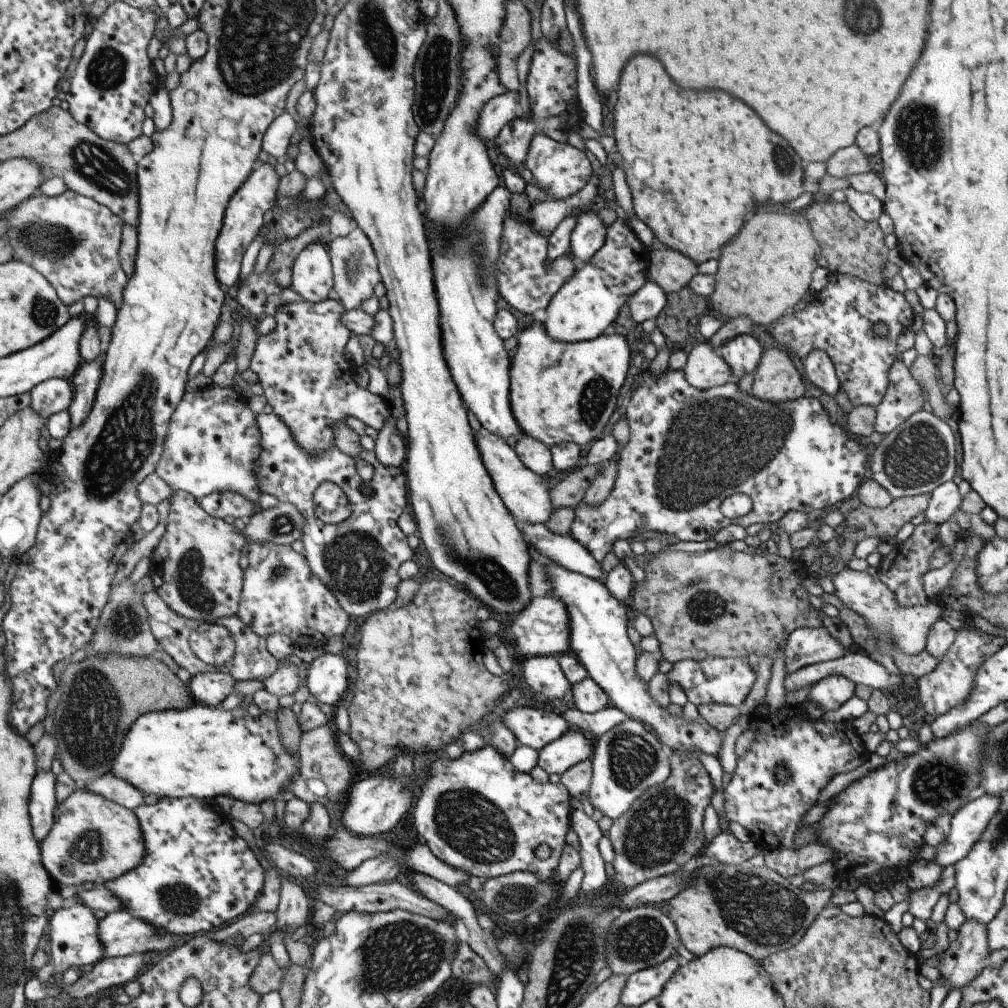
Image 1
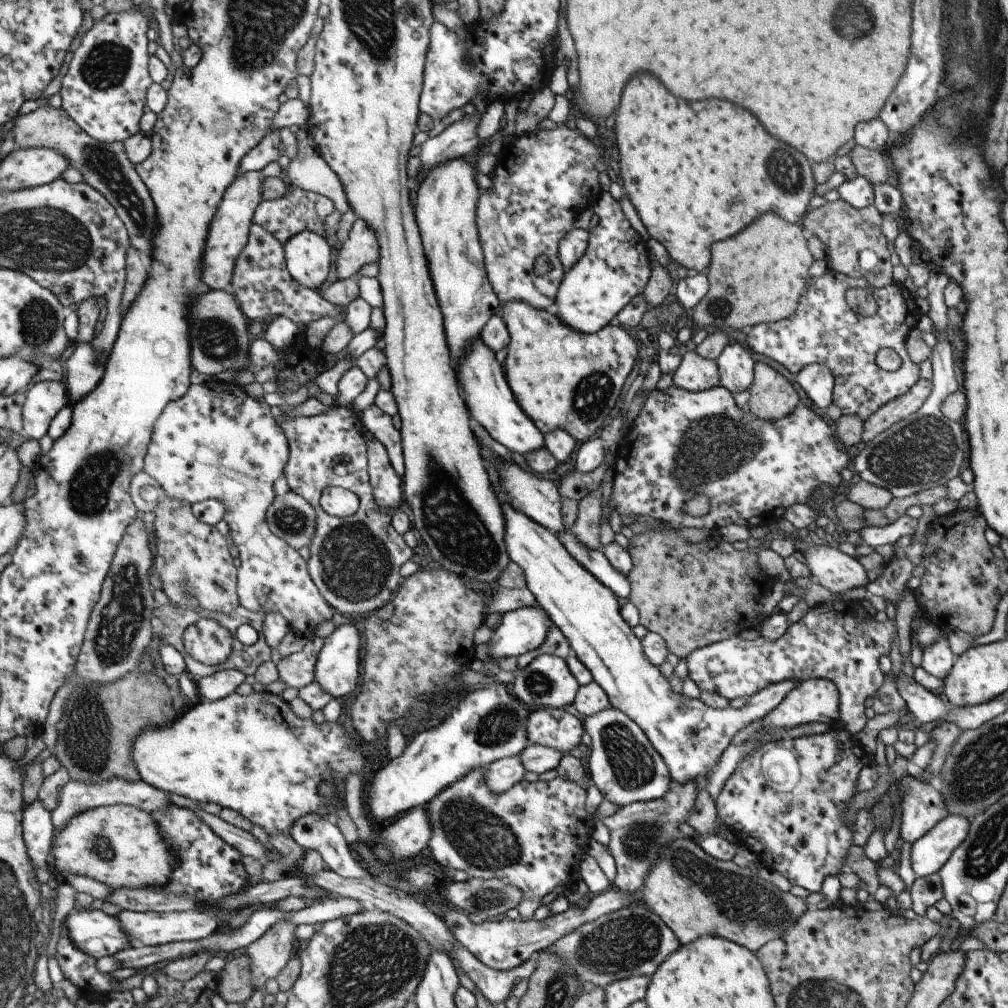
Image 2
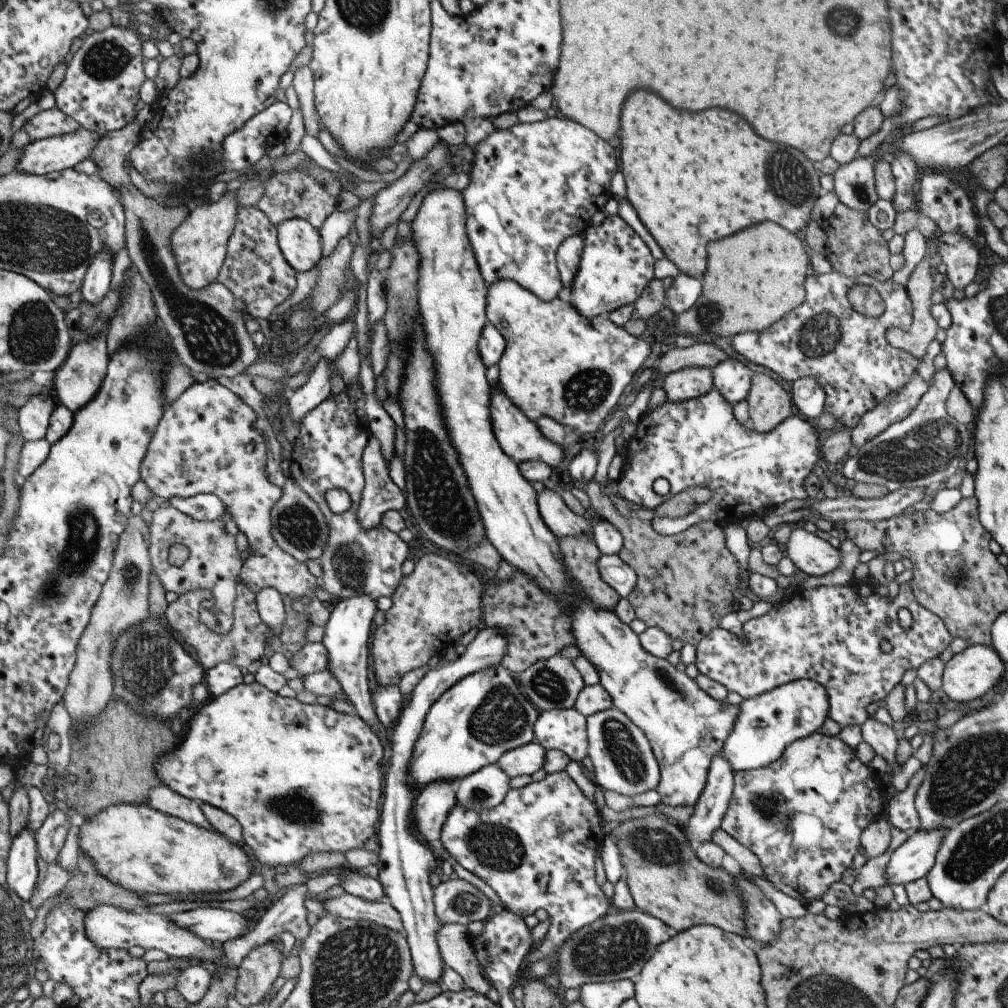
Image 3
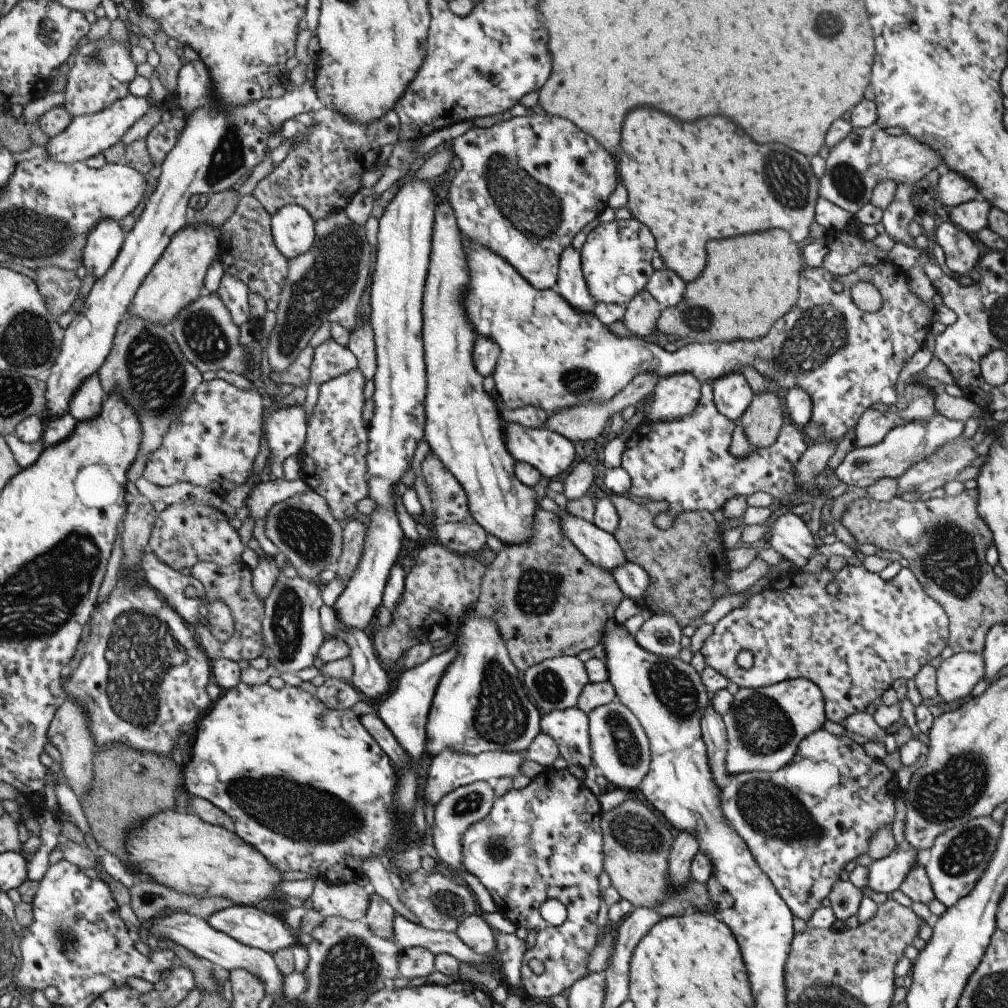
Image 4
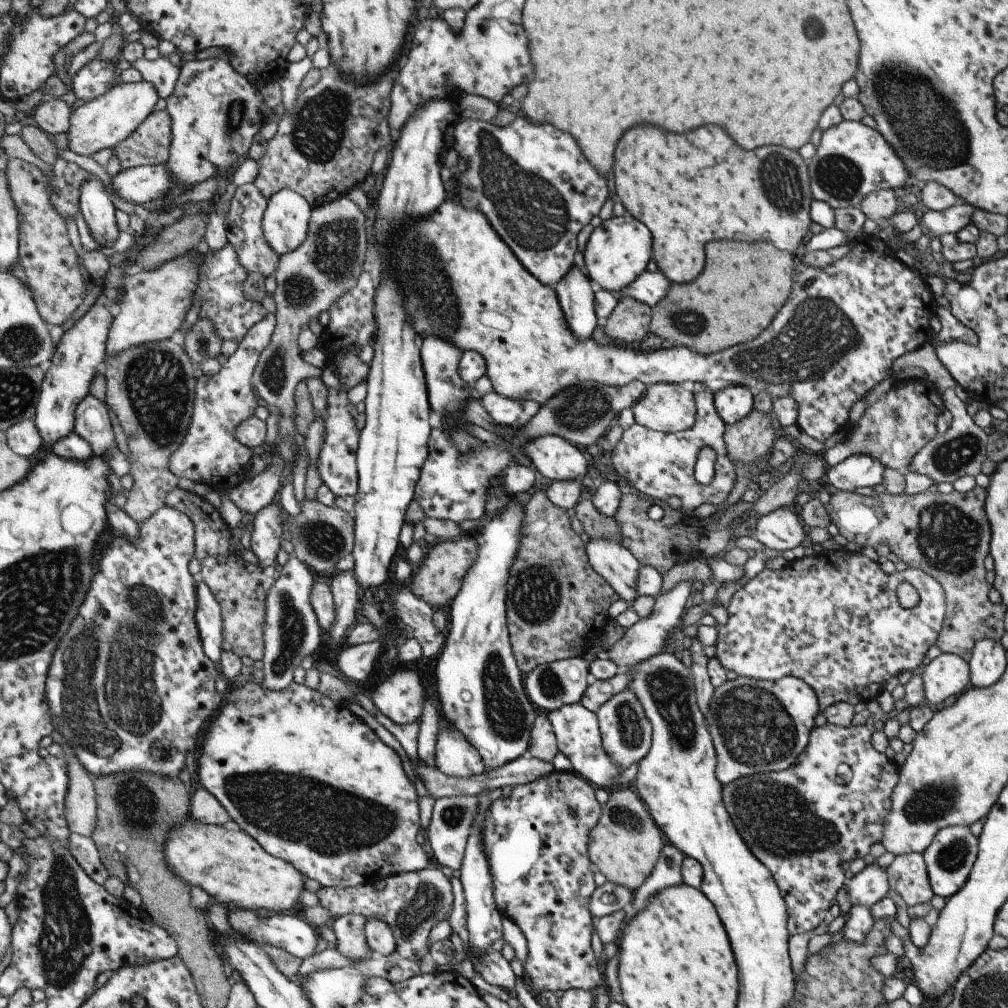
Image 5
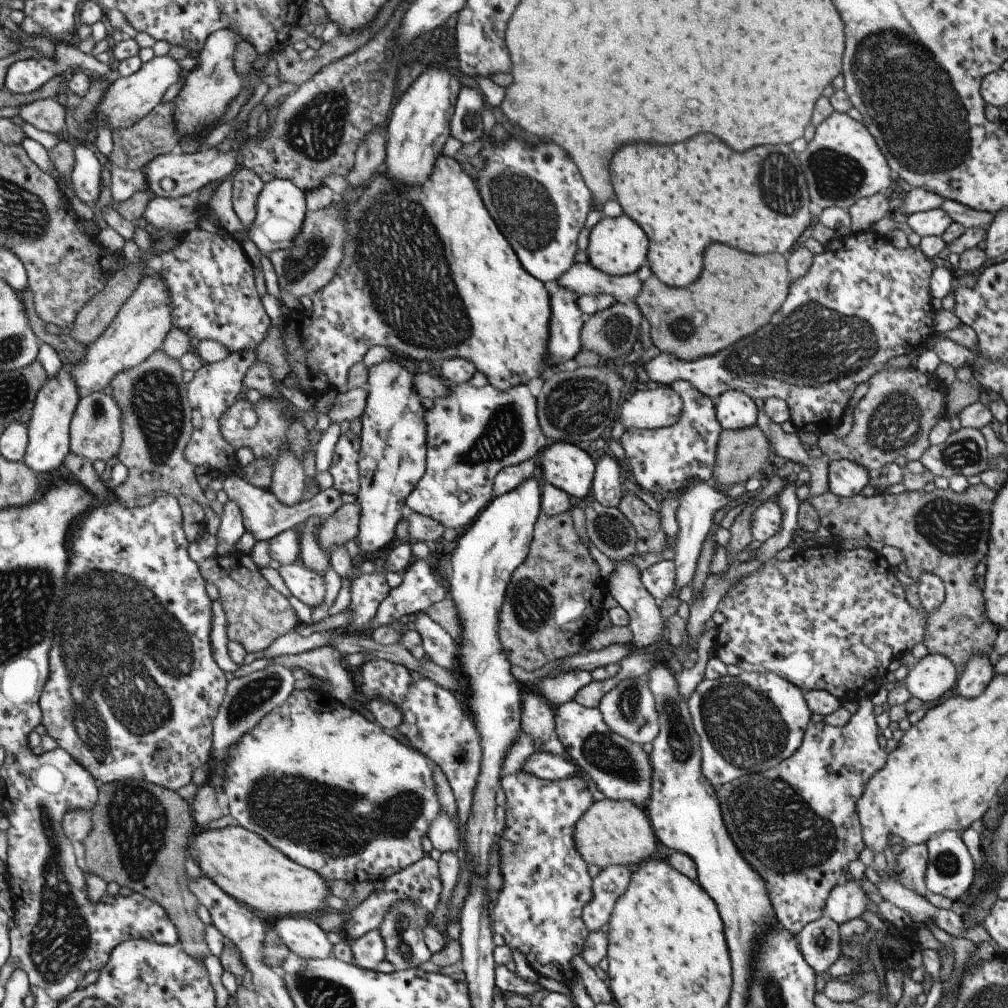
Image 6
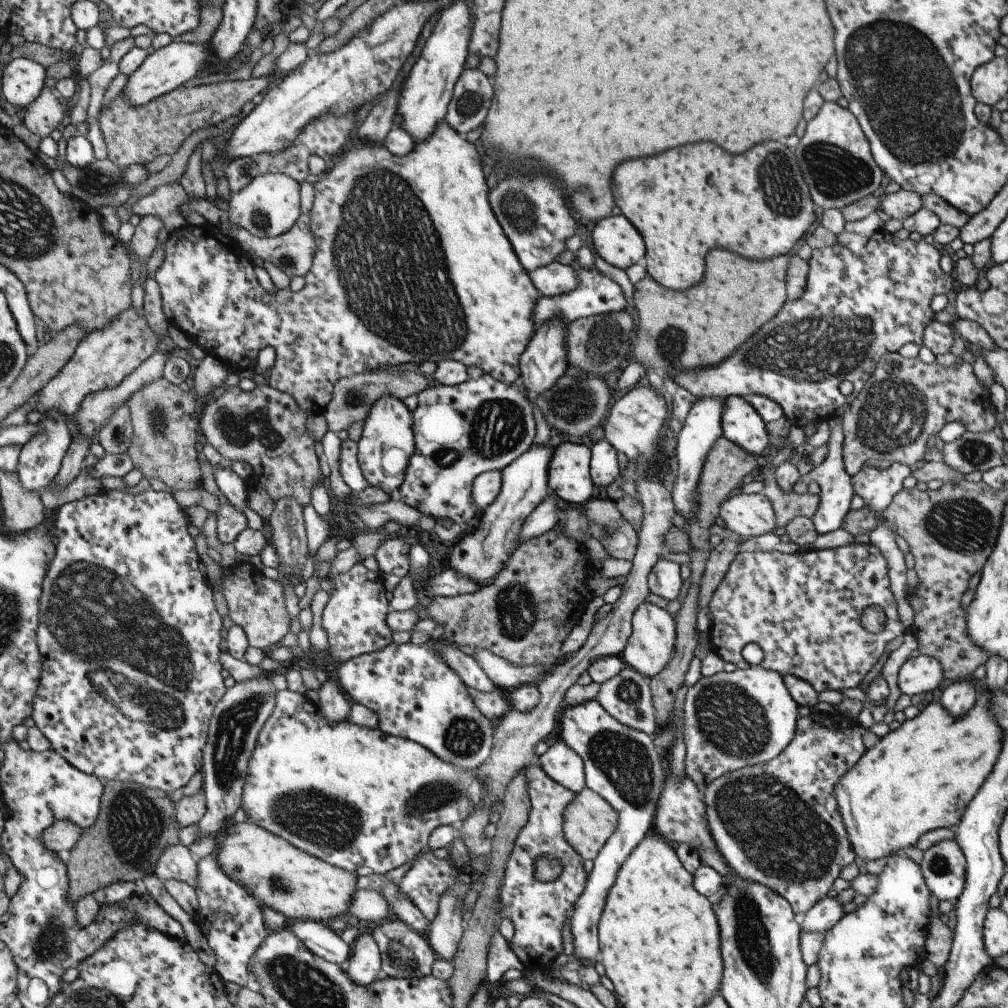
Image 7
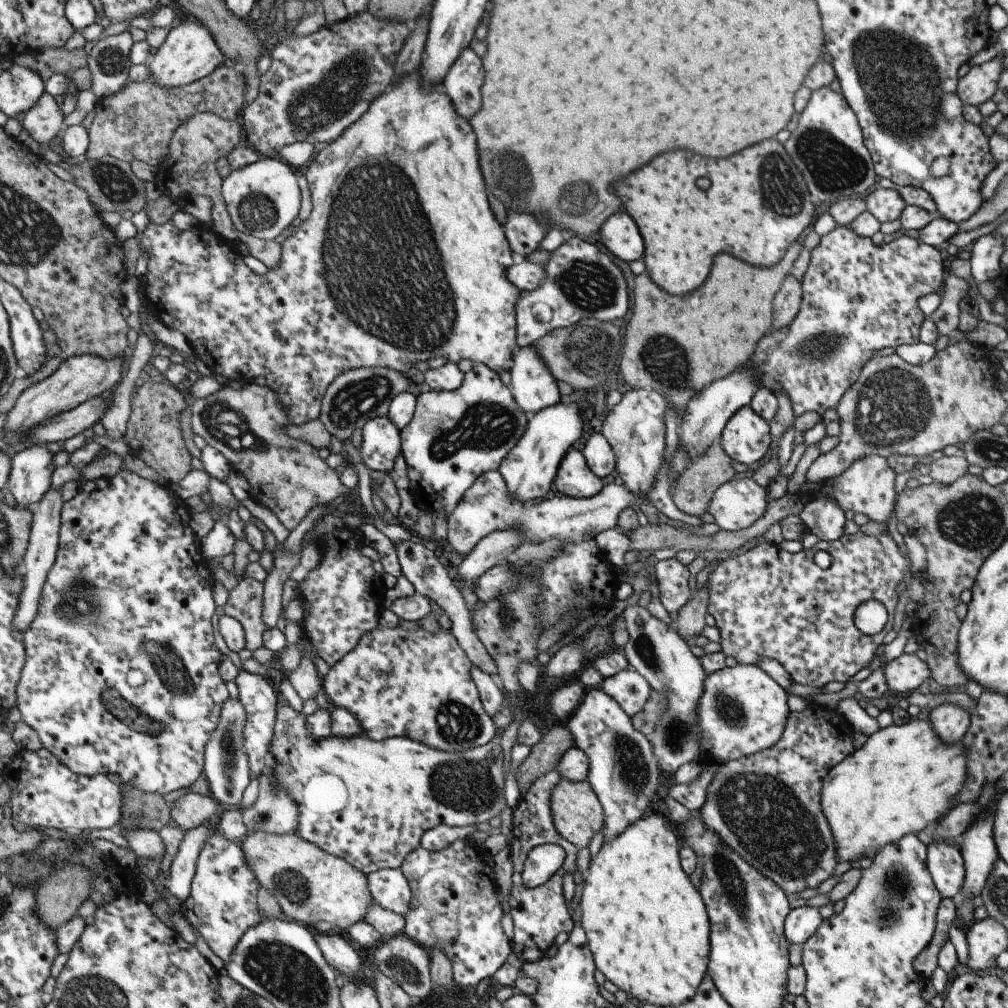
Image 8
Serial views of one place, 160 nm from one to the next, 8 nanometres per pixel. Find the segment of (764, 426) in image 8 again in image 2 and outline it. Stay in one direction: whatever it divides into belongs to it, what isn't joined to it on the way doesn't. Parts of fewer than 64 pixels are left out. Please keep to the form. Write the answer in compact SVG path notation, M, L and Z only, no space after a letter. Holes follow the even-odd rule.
M733 342L721 350L714 360L719 376L719 385L729 393L747 390L752 382L753 366L756 362L751 358L750 350Z

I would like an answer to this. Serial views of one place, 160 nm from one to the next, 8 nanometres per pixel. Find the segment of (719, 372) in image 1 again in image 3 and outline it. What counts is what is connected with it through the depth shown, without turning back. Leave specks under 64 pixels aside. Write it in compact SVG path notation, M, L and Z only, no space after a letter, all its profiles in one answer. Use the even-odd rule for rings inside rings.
M683 367L667 373L662 381L666 400L672 403L697 398L713 388L712 371L707 367Z

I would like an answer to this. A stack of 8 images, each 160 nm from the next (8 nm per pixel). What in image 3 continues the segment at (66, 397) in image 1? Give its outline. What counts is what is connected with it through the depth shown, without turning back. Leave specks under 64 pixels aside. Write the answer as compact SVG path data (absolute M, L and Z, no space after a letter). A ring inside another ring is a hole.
M41 392L38 395L33 395L28 403L20 408L20 427L27 441L38 441L46 438L52 414L57 406L59 406L59 402L54 393L46 395Z

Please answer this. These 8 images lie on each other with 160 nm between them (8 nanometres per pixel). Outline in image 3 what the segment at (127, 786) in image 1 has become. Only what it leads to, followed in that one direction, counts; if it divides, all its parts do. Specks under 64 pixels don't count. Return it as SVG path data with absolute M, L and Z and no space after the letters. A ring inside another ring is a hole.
M163 783L151 788L147 800L147 804L151 805L151 808L154 808L156 811L217 833L218 830L215 830L208 823L205 815L200 811L198 803L198 801L182 797L180 794L173 792ZM71 807L68 811L56 809L38 830L36 839L38 842L40 856L49 864L55 864L59 852L63 850L71 826L80 822L80 815L76 808Z

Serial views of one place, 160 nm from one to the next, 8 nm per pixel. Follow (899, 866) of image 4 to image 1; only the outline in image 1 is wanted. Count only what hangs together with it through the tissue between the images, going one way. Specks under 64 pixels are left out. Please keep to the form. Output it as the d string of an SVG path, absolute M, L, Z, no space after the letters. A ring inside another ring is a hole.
M982 793L980 797L969 801L950 818L949 834L942 845L936 849L935 861L942 867L954 865L958 860L965 858L969 849L983 834L984 828L991 817L998 813L1000 795Z

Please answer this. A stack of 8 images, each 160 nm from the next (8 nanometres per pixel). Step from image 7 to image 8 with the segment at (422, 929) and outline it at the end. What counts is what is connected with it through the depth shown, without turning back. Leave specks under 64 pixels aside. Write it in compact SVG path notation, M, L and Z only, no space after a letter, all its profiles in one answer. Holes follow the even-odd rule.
M379 869L366 875L372 902L405 920L410 910L411 893L408 882L397 869Z

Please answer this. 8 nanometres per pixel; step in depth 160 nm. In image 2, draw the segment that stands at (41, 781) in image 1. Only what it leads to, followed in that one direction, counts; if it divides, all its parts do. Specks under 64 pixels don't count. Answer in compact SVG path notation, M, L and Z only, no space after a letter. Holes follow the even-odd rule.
M37 799L24 810L23 840L27 844L27 852L33 860L33 868L41 884L53 884L55 880L50 856L54 836L55 826L51 812Z

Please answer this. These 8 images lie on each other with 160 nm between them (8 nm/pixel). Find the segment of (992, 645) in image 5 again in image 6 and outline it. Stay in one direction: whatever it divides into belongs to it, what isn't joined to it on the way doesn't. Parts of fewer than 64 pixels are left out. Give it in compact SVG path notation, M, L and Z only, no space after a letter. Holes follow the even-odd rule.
M973 653L958 675L954 688L963 698L975 698L987 686L994 675L994 666L987 656Z

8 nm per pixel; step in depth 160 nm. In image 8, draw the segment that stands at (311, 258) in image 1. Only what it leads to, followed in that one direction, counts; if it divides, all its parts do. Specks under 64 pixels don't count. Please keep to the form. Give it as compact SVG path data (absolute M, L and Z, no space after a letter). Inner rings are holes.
M272 155L231 171L222 178L221 196L235 230L241 235L273 241L273 238L298 216L300 207L298 172L276 155Z

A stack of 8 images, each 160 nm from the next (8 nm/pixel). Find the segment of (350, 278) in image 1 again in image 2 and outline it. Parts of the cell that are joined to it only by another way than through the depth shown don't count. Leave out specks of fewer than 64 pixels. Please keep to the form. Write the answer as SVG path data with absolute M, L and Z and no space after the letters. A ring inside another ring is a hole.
M356 216L347 240L337 245L337 258L333 261L337 280L351 278L365 264L376 261L378 261L378 245L375 232L367 226L365 220Z

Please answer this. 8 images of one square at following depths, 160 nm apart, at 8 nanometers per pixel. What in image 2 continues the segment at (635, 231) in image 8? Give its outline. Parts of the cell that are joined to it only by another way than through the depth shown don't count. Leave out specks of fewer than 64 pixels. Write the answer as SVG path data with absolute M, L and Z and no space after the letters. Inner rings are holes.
M601 190L598 196L599 200L593 207L593 213L598 218L597 226L588 228L586 250L579 261L569 271L564 272L555 296L557 312L554 314L559 316L559 322L583 334L593 334L605 324L614 322L614 317L629 303L629 300L643 293L651 268L646 244L641 236L631 228L619 204L607 191Z

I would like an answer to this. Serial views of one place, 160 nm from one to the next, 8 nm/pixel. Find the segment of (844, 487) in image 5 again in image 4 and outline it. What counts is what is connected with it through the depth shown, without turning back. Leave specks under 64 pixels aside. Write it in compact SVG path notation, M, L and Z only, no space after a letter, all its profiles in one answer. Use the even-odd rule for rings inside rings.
M937 412L930 419L916 420L891 428L874 445L859 447L849 451L842 462L834 469L837 480L847 486L867 488L879 479L896 479L910 466L925 460L944 444L953 443L961 437L963 423L952 421Z

